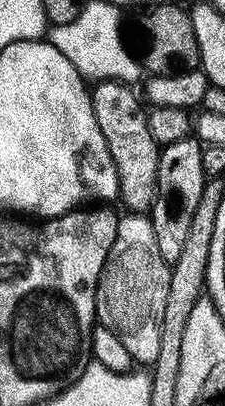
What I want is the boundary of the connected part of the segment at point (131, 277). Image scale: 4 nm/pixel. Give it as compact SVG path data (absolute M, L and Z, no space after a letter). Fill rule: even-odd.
M126 212L119 217L116 240L106 246L104 268L96 292L97 321L128 348L135 363L153 364L160 354L161 328L168 305L171 263L160 256L156 228L145 213Z

